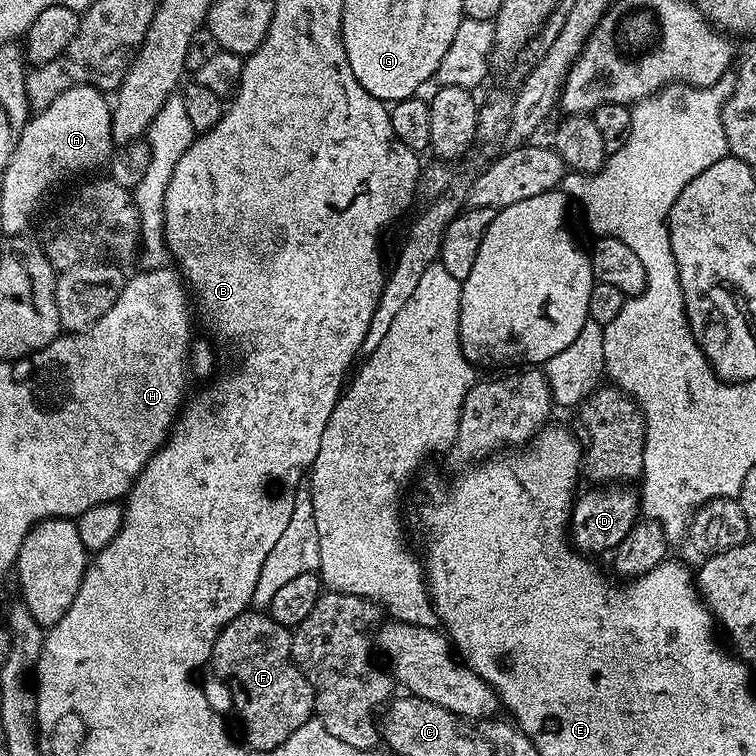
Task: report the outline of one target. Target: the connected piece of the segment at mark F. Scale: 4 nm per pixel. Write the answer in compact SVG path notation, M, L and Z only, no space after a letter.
M249 610L227 624L212 647L210 668L228 683L232 704L244 727L243 739L253 753L262 754L282 746L298 726L313 719L316 695L292 661L292 632L274 622L267 611Z

